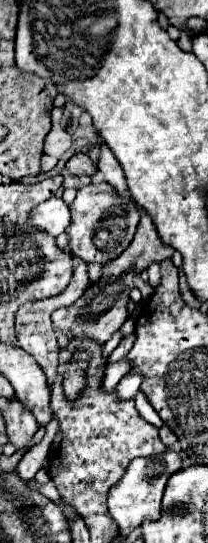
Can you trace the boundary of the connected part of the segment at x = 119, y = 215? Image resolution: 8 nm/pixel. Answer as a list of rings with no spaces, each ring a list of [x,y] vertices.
[[[89,183],[77,191],[75,201],[69,205],[71,209],[71,225],[67,227],[67,253],[83,259],[85,263],[105,265],[117,259],[133,241],[137,223],[139,223],[139,207],[133,199],[121,197],[109,183]]]

